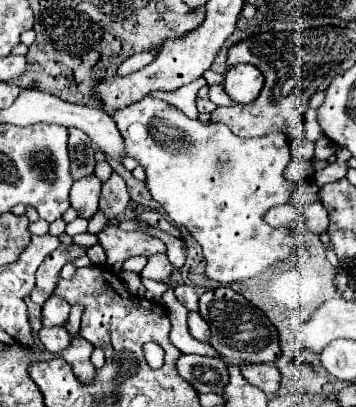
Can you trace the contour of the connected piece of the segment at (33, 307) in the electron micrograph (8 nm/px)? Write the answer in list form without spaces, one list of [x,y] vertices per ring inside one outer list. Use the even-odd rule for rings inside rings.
[[[25,298],[25,304],[27,304],[27,310],[29,310],[29,324],[33,328],[33,332],[39,332],[41,330],[41,306],[35,304],[31,298]]]

